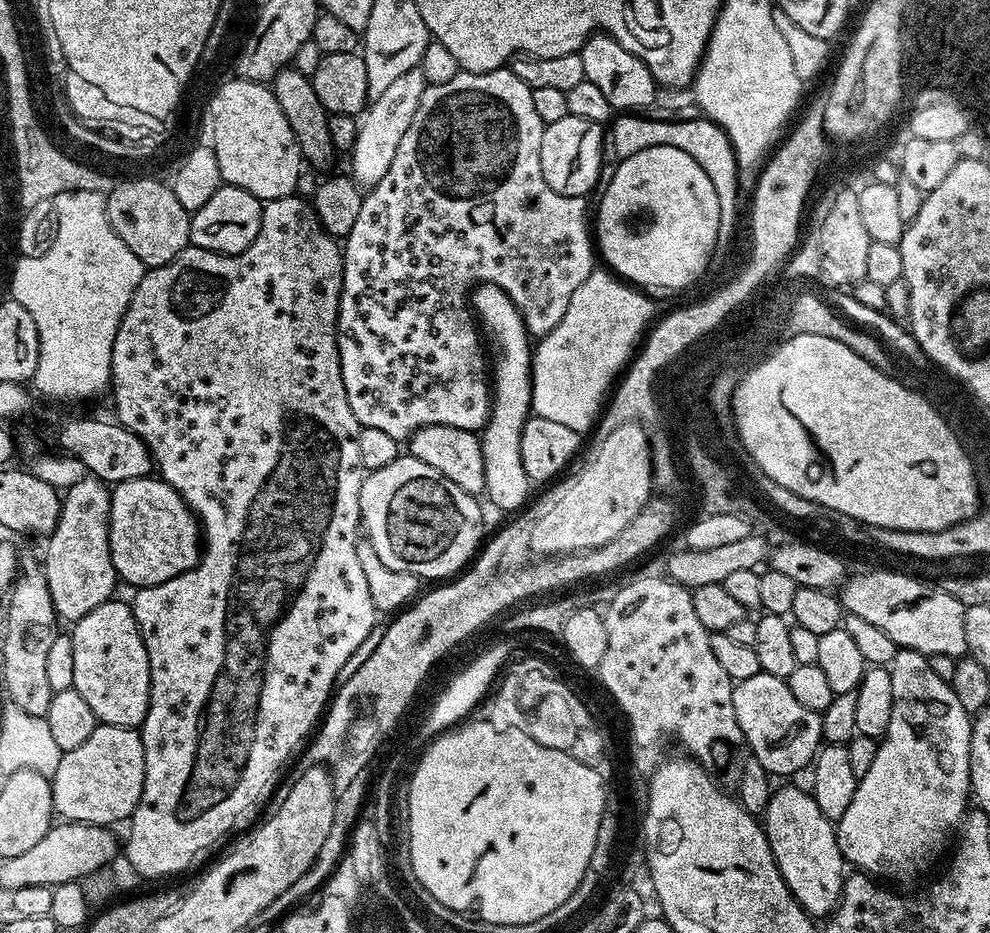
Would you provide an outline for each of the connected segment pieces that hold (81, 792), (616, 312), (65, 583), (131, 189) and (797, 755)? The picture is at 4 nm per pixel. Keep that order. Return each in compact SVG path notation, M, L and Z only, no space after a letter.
M97 723L94 734L82 746L63 753L51 782L52 807L57 817L105 826L127 821L142 798L144 785L144 747L139 731Z
M593 270L590 278L574 290L570 306L566 306L566 314L562 314L562 322L558 322L550 334L539 337L532 358L532 403L538 409L538 415L562 426L570 426L581 434L593 431L614 381L633 359L652 316L652 304L644 297L647 295L643 291L629 286L611 271L603 271Z
M87 474L82 479L70 486L64 493L60 502L60 517L58 526L52 535L47 537L48 549L44 552L42 567L46 586L50 590L52 605L57 617L61 621L75 622L80 620L94 606L102 606L102 602L113 599L112 592L118 585L118 577L111 561L110 542L108 541L108 527L110 526L111 491L109 485L97 478Z
M124 180L121 184L119 181L107 193L106 199L108 221L114 234L118 234L130 250L134 250L145 269L168 264L183 248L189 247L192 239L190 214L182 202L174 198L171 187L165 181L164 184L160 180Z
M760 671L758 674L754 674L754 678L739 681L732 689L732 697L734 698L734 714L740 732L744 735L747 751L758 758L758 762L769 774L773 777L788 776L784 778L792 778L795 772L802 771L804 767L805 771L815 761L816 753L822 747L821 713L806 710L806 706L801 706L794 699L794 694L790 694L787 680L774 678L774 674Z

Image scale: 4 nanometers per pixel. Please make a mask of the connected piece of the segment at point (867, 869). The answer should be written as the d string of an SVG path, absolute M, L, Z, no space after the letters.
M909 648L896 649L888 673L894 685L894 710L890 714L890 726L879 741L880 749L874 758L874 766L859 777L854 802L846 806L846 814L842 814L836 824L836 841L845 861L853 869L885 881L908 880L923 868L930 867L932 860L939 858L940 851L949 847L961 820L969 811L972 787L972 716L958 702L949 681L938 678L938 674L930 670L930 662L924 653Z

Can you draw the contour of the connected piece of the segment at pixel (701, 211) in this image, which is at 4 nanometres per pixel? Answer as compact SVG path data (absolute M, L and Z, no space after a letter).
M650 146L650 150L638 150L638 154L621 160L606 192L598 197L598 203L600 209L594 212L594 240L599 255L600 252L604 255L609 264L605 265L617 277L641 289L684 288L707 270L708 259L717 251L718 193L714 191L714 182L706 178L706 170L702 170L686 150L674 146Z

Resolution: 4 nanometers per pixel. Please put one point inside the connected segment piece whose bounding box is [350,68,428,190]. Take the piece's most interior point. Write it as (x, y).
(383, 123)

